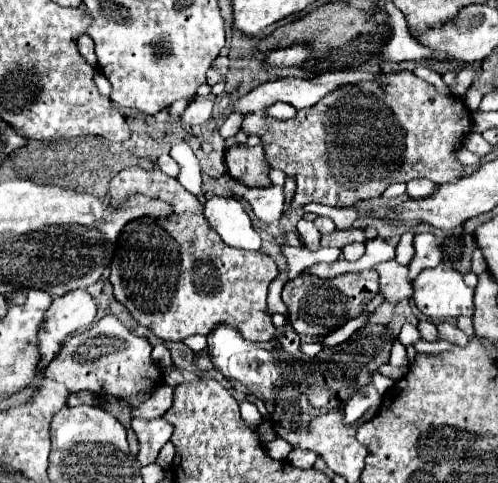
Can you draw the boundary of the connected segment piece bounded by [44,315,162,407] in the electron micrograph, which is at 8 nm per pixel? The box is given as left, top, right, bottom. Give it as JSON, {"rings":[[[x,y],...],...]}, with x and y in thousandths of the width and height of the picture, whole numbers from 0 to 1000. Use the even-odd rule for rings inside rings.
{"rings":[[[213,652],[185,681],[137,702],[120,735],[88,764],[88,781],[129,793],[141,814],[181,810],[197,818],[221,818],[257,830],[265,843],[277,843],[277,818],[325,793],[325,768],[317,756],[309,756],[301,727],[305,714],[293,702],[269,694],[233,656]]]}

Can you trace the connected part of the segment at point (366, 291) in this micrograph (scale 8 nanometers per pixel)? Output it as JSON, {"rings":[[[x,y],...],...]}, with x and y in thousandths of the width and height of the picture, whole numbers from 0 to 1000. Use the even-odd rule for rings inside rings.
{"rings":[[[719,561],[719,565],[691,565],[671,578],[639,578],[631,569],[606,565],[590,582],[574,586],[566,598],[566,623],[578,636],[578,660],[594,689],[647,698],[695,665],[715,660],[727,652],[731,636],[755,615],[759,607],[759,565],[755,561]]]}

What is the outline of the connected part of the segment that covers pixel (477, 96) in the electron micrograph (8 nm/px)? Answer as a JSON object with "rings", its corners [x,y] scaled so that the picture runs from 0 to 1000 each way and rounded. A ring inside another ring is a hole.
{"rings":[[[944,180],[932,209],[936,209],[936,222],[940,222],[944,230],[956,230],[960,217],[964,217],[964,209],[968,209],[968,193],[964,193],[956,180]]]}

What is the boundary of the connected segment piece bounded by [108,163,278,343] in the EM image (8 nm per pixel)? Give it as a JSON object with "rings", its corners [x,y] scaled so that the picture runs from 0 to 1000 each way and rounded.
{"rings":[[[313,337],[301,350],[253,346],[217,379],[217,408],[221,416],[229,416],[229,424],[241,424],[245,416],[253,416],[253,408],[269,400],[325,412],[329,420],[349,429],[349,441],[341,449],[285,449],[277,458],[261,458],[261,466],[253,466],[253,474],[245,474],[245,487],[237,491],[221,586],[229,594],[229,615],[257,640],[269,665],[333,706],[365,706],[382,694],[418,694],[434,673],[462,673],[478,681],[482,694],[506,710],[542,706],[550,694],[550,669],[546,656],[534,648],[534,607],[538,590],[558,569],[554,545],[526,520],[486,520],[458,511],[410,453],[406,429],[398,429],[402,441],[390,441],[390,449],[398,453],[382,462],[382,400],[357,379],[357,371],[325,358]]]}

